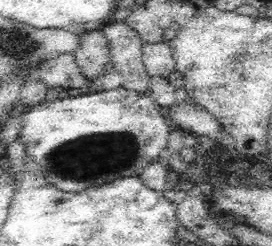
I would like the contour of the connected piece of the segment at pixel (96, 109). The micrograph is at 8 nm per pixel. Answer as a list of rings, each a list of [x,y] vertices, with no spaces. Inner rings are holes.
[[[114,86],[102,92],[44,100],[26,106],[20,113],[18,141],[24,147],[25,155],[50,184],[60,191],[82,195],[90,189],[100,189],[120,179],[138,177],[147,165],[161,159],[160,151],[165,149],[172,130],[164,119],[162,108],[152,96],[140,95],[123,86]]]

